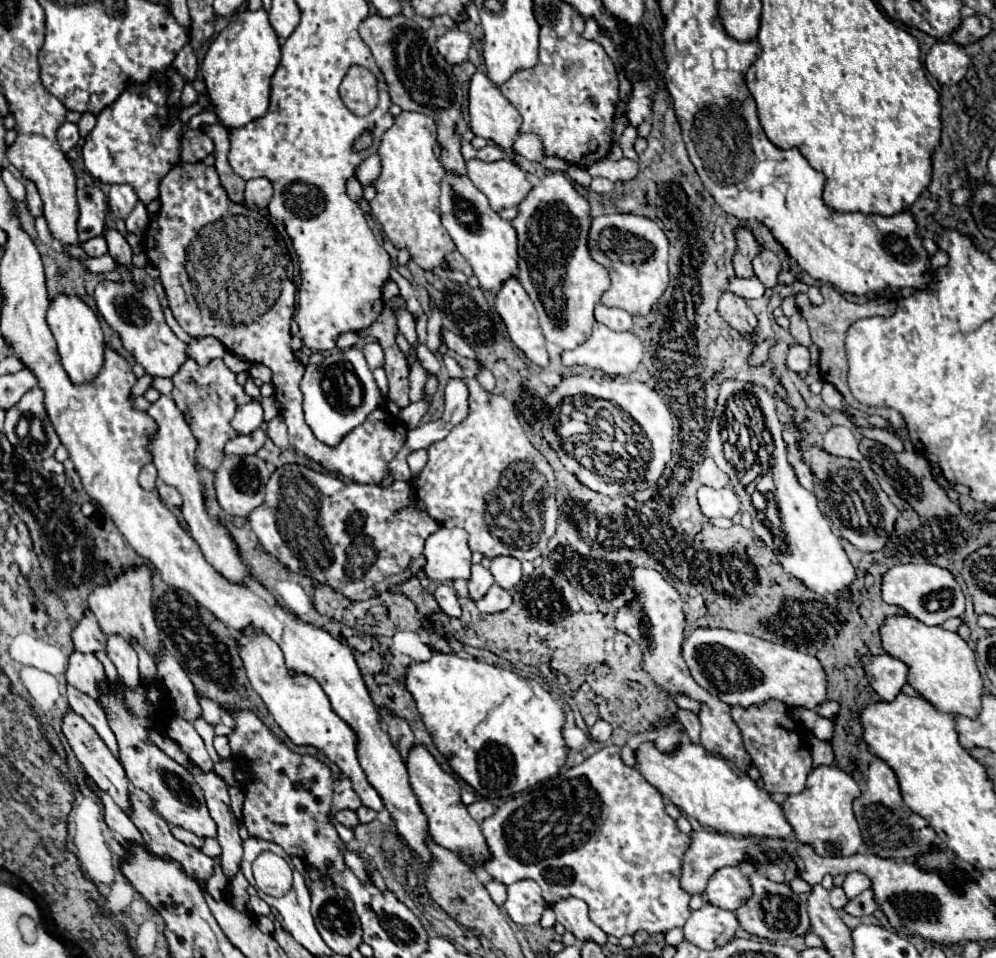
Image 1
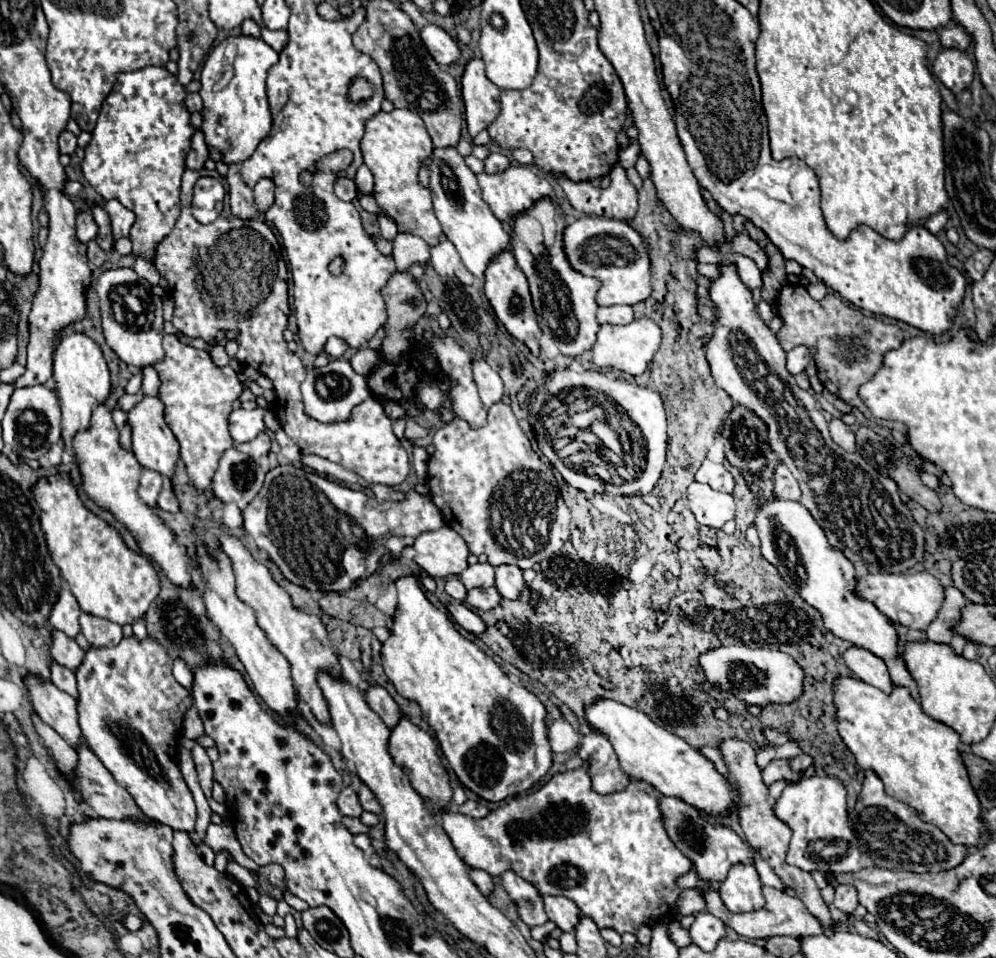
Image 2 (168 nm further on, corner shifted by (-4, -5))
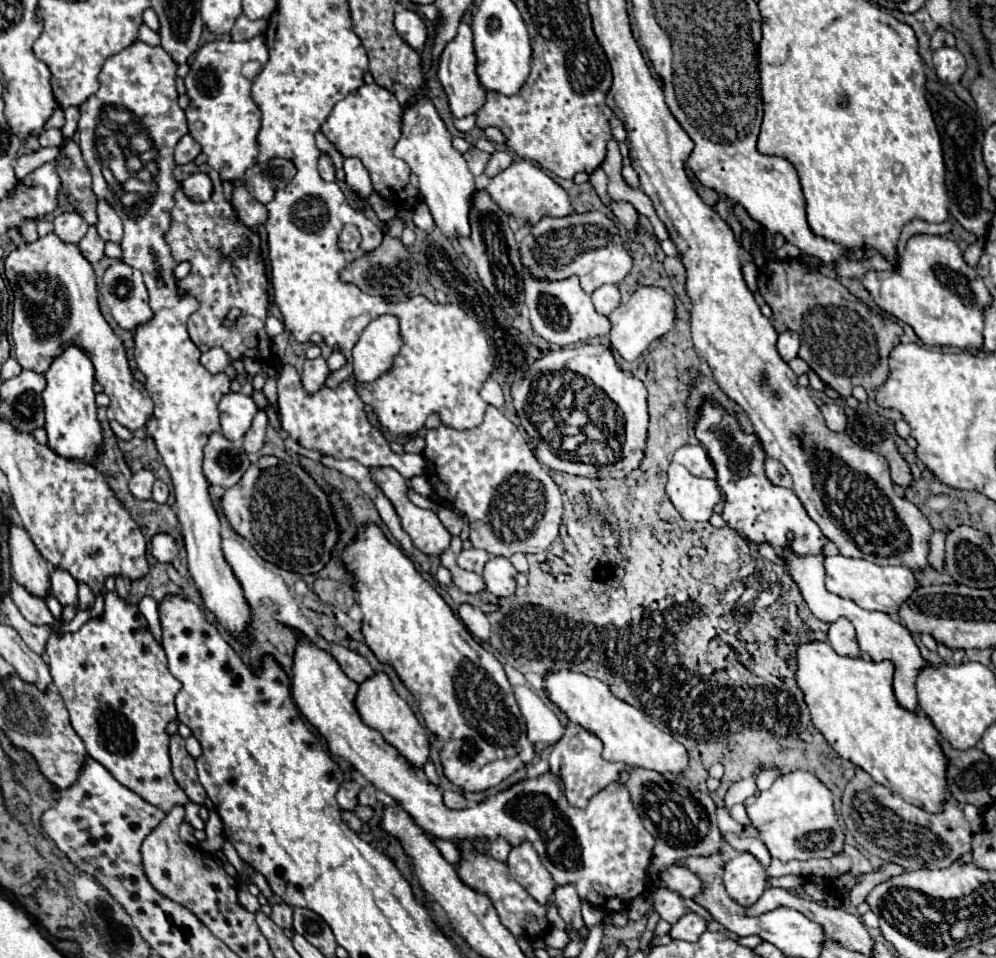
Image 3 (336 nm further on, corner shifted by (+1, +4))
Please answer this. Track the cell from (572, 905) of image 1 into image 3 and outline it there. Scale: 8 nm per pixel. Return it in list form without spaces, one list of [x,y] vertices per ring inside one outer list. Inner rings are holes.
[[[522,842],[518,846],[512,846],[508,854],[508,870],[510,876],[528,890],[528,894],[538,900],[540,904],[546,904],[552,898],[552,892],[556,888],[554,878],[550,878],[550,872],[542,866],[536,850],[530,846],[530,842]]]

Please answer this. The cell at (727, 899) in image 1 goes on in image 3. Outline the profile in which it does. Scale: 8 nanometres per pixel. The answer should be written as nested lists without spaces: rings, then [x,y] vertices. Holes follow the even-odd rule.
[[[740,852],[726,862],[724,868],[726,892],[742,906],[752,906],[768,888],[764,866],[748,852]]]

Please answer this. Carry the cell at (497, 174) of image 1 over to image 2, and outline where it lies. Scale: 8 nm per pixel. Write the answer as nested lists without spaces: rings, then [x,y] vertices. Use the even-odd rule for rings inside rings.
[[[511,165],[505,171],[495,173],[495,175],[479,173],[477,181],[479,181],[479,187],[483,191],[483,199],[491,207],[495,217],[499,221],[507,221],[507,223],[513,221],[519,213],[527,211],[537,199],[541,199],[541,197],[551,197],[553,199],[555,197],[553,187],[549,185],[549,181],[541,175],[535,175],[535,171],[527,165]]]

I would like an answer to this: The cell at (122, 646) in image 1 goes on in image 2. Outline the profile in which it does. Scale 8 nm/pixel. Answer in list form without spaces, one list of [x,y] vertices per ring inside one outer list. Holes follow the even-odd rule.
[[[81,613],[81,629],[93,647],[115,647],[123,639],[123,631],[117,623],[87,613]]]

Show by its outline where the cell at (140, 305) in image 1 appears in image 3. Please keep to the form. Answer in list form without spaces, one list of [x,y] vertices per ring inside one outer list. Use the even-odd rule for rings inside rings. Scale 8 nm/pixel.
[[[120,260],[106,270],[100,294],[110,306],[118,326],[124,330],[134,330],[136,326],[152,318],[152,310],[148,306],[148,292],[142,282],[140,270],[134,270]]]

